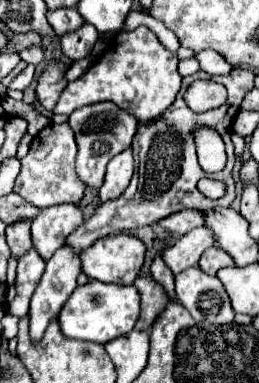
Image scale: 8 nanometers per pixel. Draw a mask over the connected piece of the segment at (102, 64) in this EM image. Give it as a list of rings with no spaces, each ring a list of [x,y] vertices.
[[[140,25],[135,31],[117,33],[113,37],[111,45],[95,61],[95,65],[91,65],[77,81],[69,83],[67,89],[63,89],[53,113],[69,115],[85,105],[113,101],[121,109],[127,109],[131,115],[135,115],[141,123],[147,123],[171,107],[179,87],[181,75],[177,71],[177,55],[167,51],[151,29]]]

